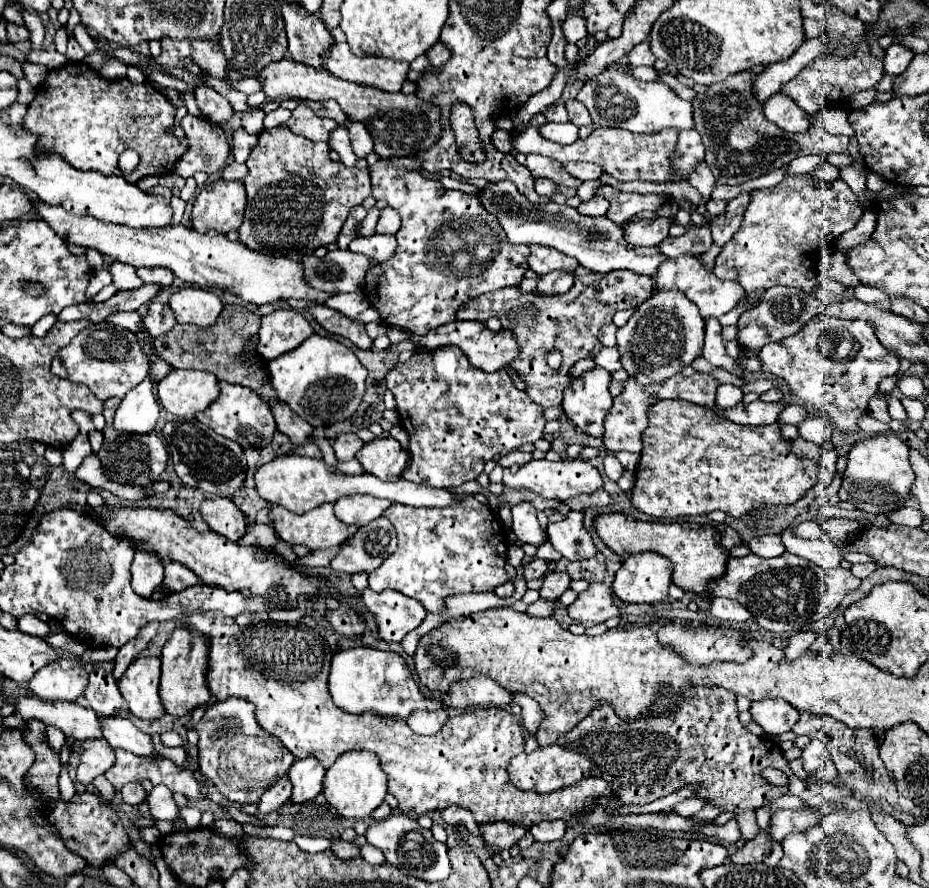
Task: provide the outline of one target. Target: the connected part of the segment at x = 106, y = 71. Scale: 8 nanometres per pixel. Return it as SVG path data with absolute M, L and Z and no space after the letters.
M108 59L100 67L100 75L108 81L120 81L126 77L126 65L118 59Z

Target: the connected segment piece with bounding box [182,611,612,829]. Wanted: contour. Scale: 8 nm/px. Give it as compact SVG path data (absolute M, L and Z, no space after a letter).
M212 611L210 615L186 615L182 619L186 629L204 633L210 645L208 651L208 673L206 673L206 687L210 693L224 701L228 697L240 697L256 705L256 721L278 737L282 745L296 757L316 757L324 769L328 769L336 757L340 757L348 749L368 749L374 751L380 757L380 765L384 773L388 775L388 793L392 793L398 799L398 807L408 817L416 817L422 813L434 813L442 811L450 805L468 809L478 823L492 823L496 821L512 821L522 827L530 827L538 821L556 821L564 819L570 821L576 813L592 811L596 807L594 797L604 795L612 797L612 791L606 781L600 777L582 779L580 783L574 783L566 789L554 791L550 795L538 795L532 791L516 789L508 779L508 761L524 751L524 735L520 729L520 723L514 715L510 715L504 709L492 707L492 709L476 709L476 711L464 711L460 715L450 717L440 733L432 737L424 737L414 733L406 721L390 721L390 717L378 717L378 713L360 713L352 715L342 709L338 709L328 693L328 673L330 673L330 659L332 651L328 643L318 635L314 629L310 629L304 623L258 623L256 627L238 627L234 619L224 617L222 613Z

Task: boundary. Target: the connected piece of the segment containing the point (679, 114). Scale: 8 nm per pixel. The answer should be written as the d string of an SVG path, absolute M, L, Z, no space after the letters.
M610 67L598 77L594 77L590 83L584 83L576 99L586 105L592 121L600 127L620 127L644 135L658 133L660 129L684 131L694 127L690 101L682 101L668 85L660 81L654 83L638 81L632 75L624 73L620 67Z

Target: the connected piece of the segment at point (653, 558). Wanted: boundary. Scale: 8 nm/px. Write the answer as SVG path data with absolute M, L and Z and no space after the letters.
M638 553L618 569L612 593L624 603L662 603L672 583L672 563L658 553Z

